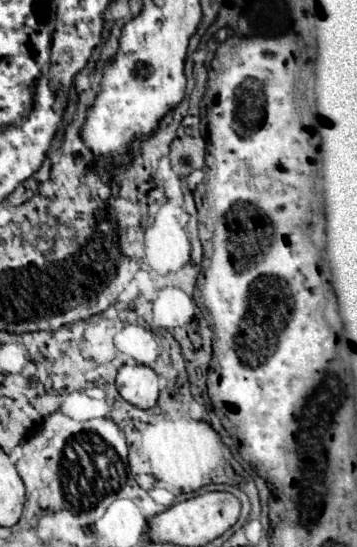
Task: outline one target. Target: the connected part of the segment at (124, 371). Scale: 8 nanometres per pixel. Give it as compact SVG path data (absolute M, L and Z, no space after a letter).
M131 363L131 365L123 365L117 371L115 387L119 395L131 405L141 409L151 409L157 405L163 381L153 369Z

